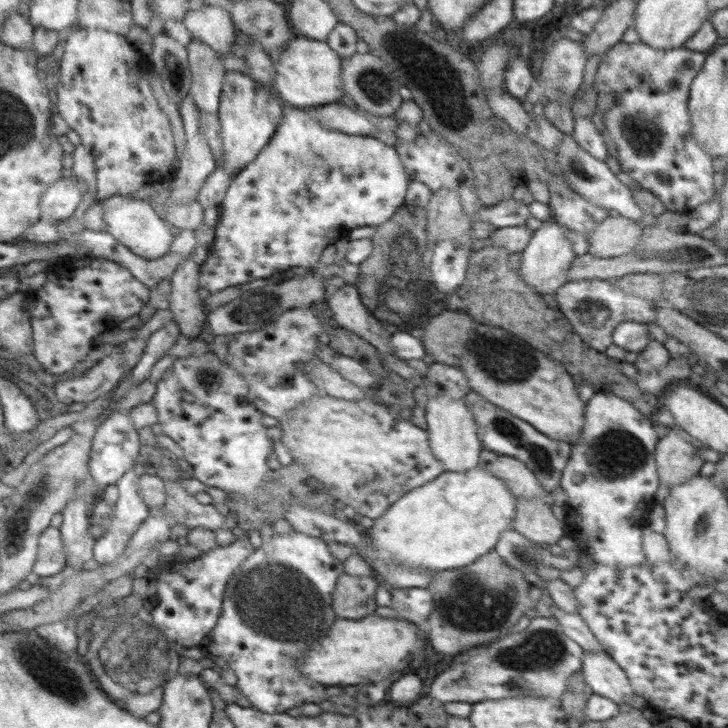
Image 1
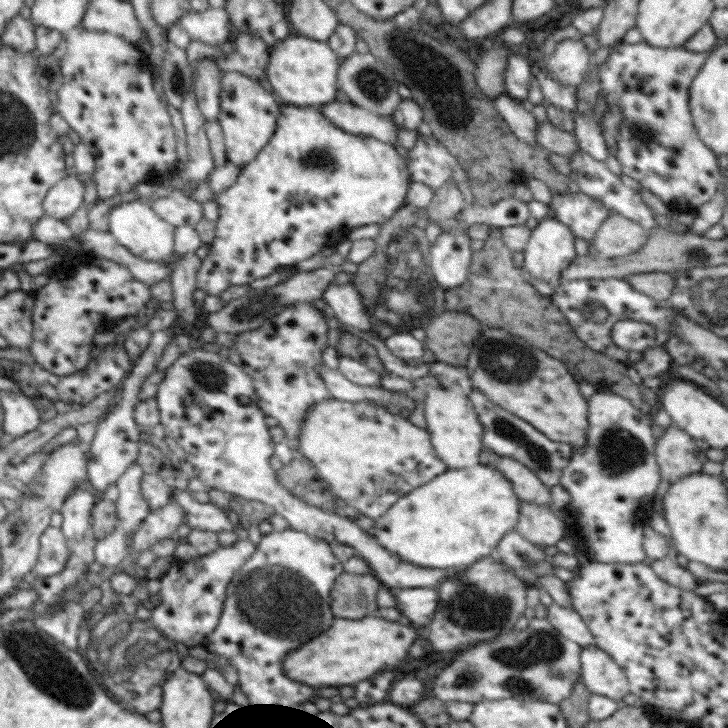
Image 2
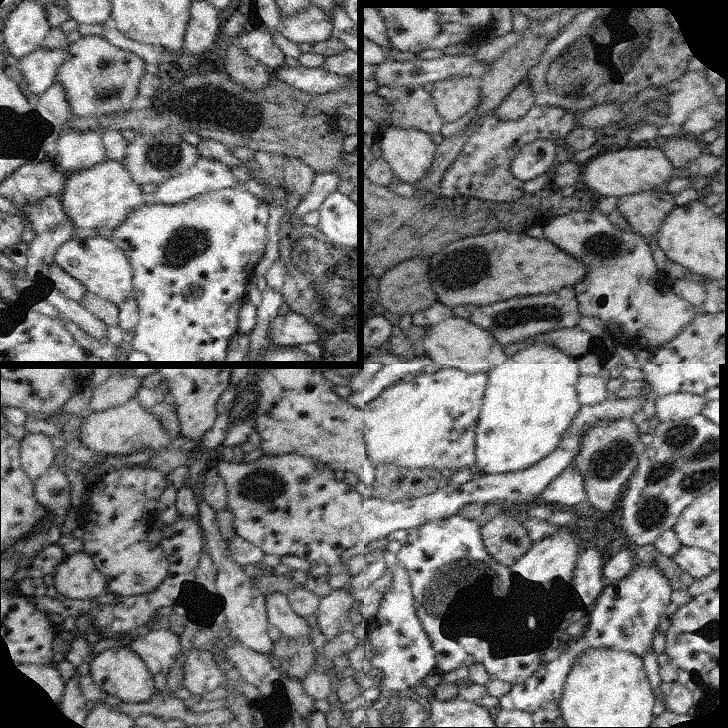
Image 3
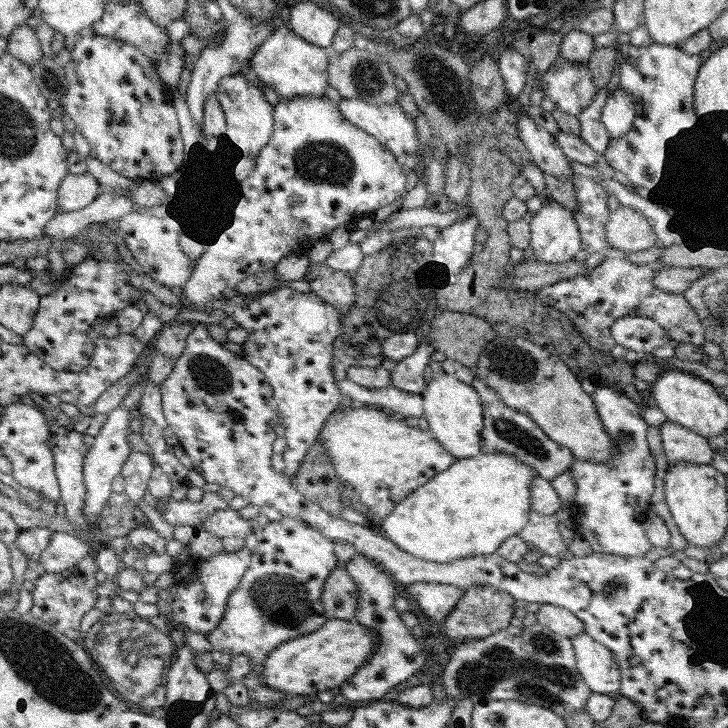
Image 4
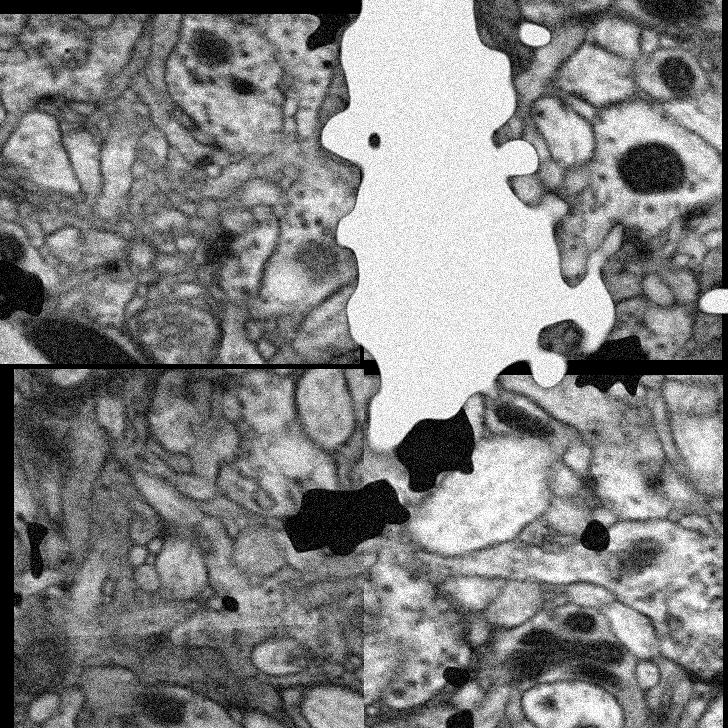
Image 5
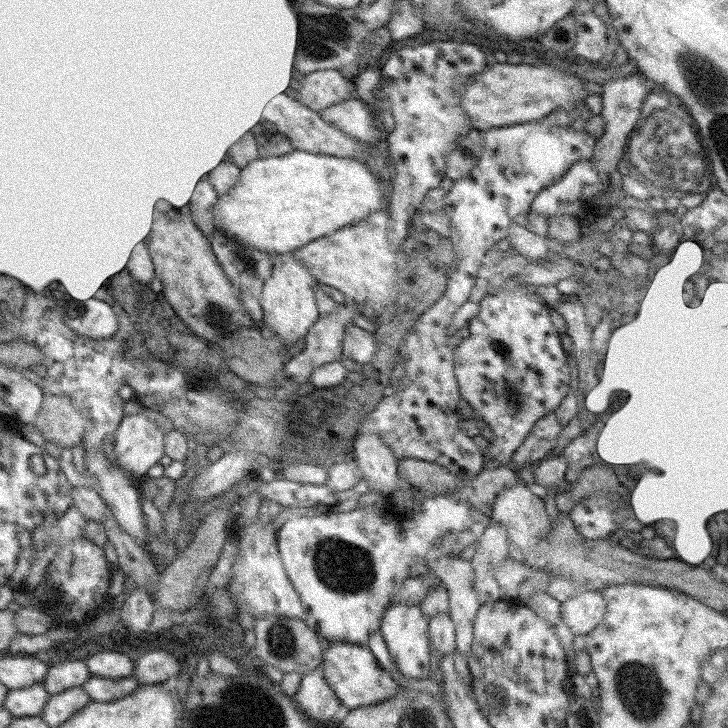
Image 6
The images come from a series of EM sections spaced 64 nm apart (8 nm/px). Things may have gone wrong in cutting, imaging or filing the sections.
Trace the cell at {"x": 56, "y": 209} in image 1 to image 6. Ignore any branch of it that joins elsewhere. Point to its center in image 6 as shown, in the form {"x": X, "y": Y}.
{"x": 581, "y": 611}

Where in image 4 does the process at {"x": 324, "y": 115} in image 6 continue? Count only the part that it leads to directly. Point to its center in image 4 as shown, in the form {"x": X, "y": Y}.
{"x": 438, "y": 601}

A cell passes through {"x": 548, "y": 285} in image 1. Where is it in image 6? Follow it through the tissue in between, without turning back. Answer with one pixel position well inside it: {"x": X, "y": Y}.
{"x": 139, "y": 444}

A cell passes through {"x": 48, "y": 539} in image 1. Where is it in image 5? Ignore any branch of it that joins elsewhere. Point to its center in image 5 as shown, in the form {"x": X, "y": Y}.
{"x": 102, "y": 247}

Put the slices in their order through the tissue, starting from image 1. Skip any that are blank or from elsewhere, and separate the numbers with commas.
1, 2, 3, 4, 5, 6

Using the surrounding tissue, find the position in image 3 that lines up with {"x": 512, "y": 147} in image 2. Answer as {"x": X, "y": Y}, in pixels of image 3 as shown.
{"x": 310, "y": 102}

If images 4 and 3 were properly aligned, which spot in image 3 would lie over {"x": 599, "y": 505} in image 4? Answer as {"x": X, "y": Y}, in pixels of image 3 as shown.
{"x": 627, "y": 307}

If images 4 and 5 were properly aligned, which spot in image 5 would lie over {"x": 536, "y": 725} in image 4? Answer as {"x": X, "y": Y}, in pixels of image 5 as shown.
{"x": 587, "y": 703}

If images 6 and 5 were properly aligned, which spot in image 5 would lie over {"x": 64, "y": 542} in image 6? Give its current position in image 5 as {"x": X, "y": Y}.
{"x": 206, "y": 441}

